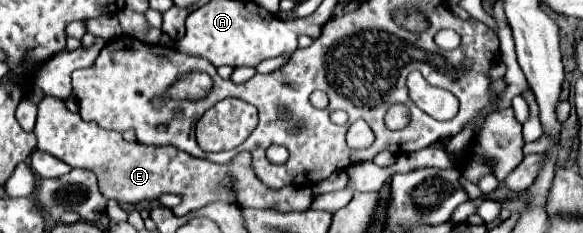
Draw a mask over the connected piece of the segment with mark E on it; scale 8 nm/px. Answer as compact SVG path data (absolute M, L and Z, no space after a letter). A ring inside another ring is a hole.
M44 97L38 105L38 119L34 127L34 135L38 137L36 149L46 151L60 161L68 163L70 167L80 167L94 171L98 177L100 193L108 199L118 199L120 203L138 203L138 201L152 201L158 199L162 193L178 193L182 195L182 203L178 205L178 215L186 215L190 211L202 209L208 203L214 201L228 201L236 203L240 207L254 207L254 209L276 209L276 211L306 211L312 203L312 191L310 187L284 187L280 191L266 187L252 171L250 167L250 153L240 153L230 165L216 165L208 159L198 159L188 155L186 151L180 151L174 145L144 145L144 143L128 143L122 139L122 133L108 131L98 127L96 123L86 123L78 113L72 113L66 107L66 99L54 99Z

